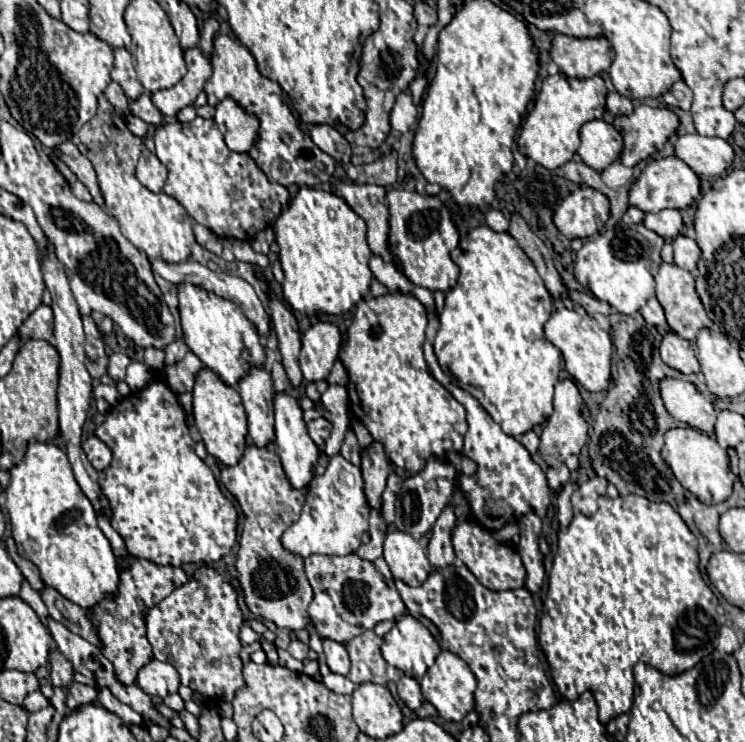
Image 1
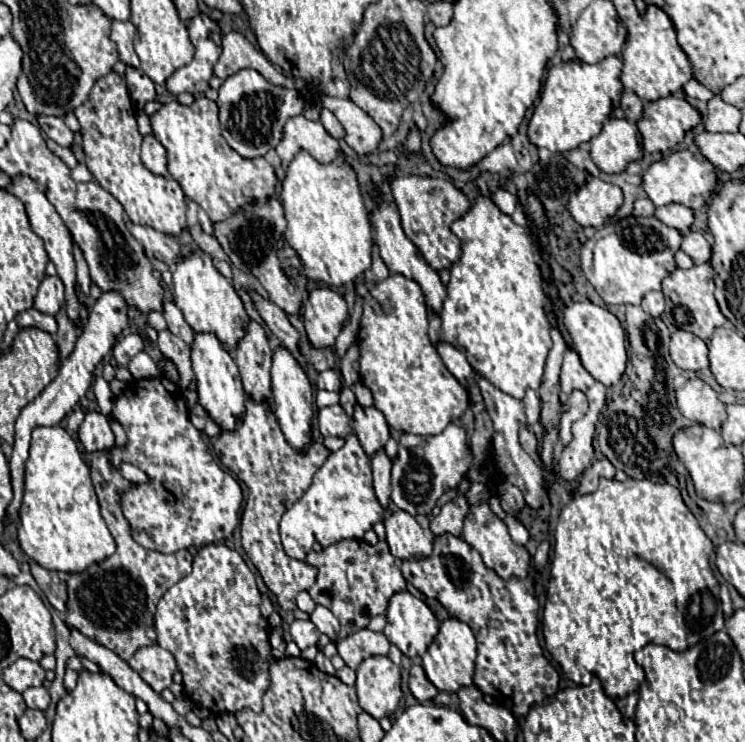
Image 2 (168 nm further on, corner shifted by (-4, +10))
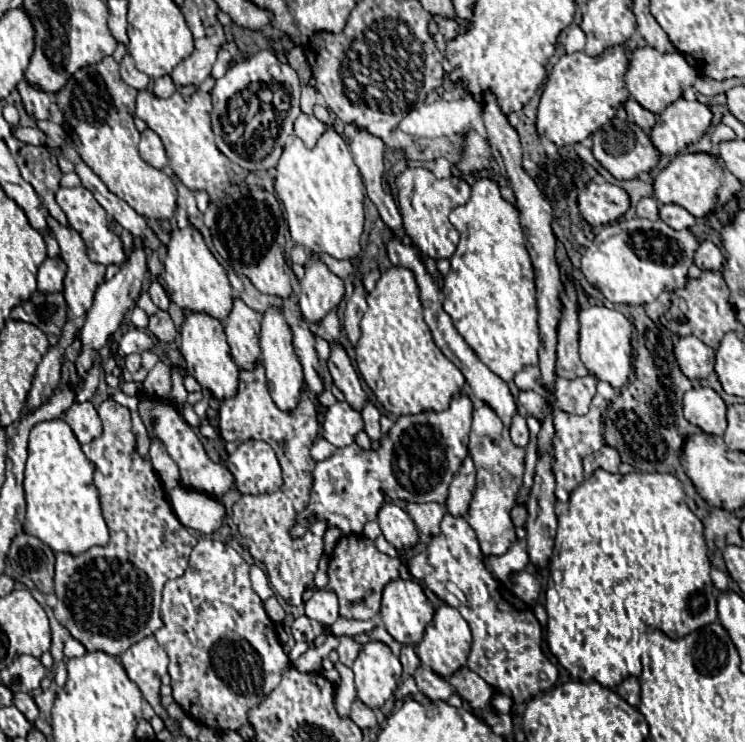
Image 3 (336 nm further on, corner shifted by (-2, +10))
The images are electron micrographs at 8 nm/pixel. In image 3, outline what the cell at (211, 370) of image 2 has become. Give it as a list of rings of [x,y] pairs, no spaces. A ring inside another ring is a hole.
[[[185,311],[185,321],[181,325],[181,345],[179,351],[185,359],[185,367],[189,375],[193,375],[201,387],[209,389],[219,401],[223,397],[231,397],[237,389],[237,377],[239,377],[239,367],[231,357],[223,323],[207,313],[197,313],[197,311]]]

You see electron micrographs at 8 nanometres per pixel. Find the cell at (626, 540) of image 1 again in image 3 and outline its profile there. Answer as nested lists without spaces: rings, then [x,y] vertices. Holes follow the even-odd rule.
[[[595,469],[595,473],[585,479],[577,489],[571,491],[569,497],[569,509],[567,513],[559,515],[559,527],[557,527],[557,537],[555,537],[555,549],[553,549],[553,557],[551,557],[551,581],[549,581],[549,589],[547,589],[547,615],[549,615],[549,623],[547,623],[547,643],[551,653],[557,657],[557,661],[575,677],[581,681],[599,681],[601,685],[607,685],[609,689],[615,689],[619,685],[619,681],[629,677],[627,671],[627,663],[623,657],[625,647],[629,645],[629,641],[635,637],[639,637],[643,631],[649,629],[659,629],[665,635],[669,635],[671,639],[679,639],[685,637],[687,633],[709,625],[711,621],[715,621],[717,617],[717,589],[709,577],[709,557],[707,557],[707,545],[705,545],[705,537],[703,537],[703,523],[697,519],[695,513],[691,513],[691,509],[685,503],[685,493],[681,487],[681,481],[669,473],[641,473],[641,471],[631,471],[627,475],[621,473],[607,473],[603,469]]]

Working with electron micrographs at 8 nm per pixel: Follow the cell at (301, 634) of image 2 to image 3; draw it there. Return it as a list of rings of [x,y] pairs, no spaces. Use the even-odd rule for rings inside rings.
[[[303,615],[303,617],[295,619],[291,631],[293,631],[295,641],[313,641],[323,631],[323,625]]]

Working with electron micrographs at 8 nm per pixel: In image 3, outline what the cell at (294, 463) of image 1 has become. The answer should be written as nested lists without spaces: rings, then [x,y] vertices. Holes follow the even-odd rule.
[[[269,307],[263,313],[263,321],[261,321],[261,335],[259,335],[259,345],[261,345],[261,361],[265,365],[267,371],[267,383],[269,383],[269,393],[275,401],[275,405],[283,411],[291,411],[295,409],[295,405],[299,403],[299,393],[301,393],[301,385],[303,385],[303,369],[301,363],[293,351],[293,335],[291,335],[291,327],[287,325],[283,311],[279,307]]]

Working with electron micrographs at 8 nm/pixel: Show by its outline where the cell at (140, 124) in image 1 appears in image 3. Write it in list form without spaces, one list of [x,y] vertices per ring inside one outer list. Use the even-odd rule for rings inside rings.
[[[163,75],[163,77],[155,79],[153,93],[155,93],[157,97],[171,97],[175,91],[177,91],[177,85],[173,83],[173,79],[171,79],[169,75]]]

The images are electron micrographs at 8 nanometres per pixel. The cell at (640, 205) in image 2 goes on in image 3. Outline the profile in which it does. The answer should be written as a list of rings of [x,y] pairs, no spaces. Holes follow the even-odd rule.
[[[653,197],[641,199],[639,205],[637,205],[637,215],[651,219],[651,221],[657,221],[659,219],[659,203]]]

